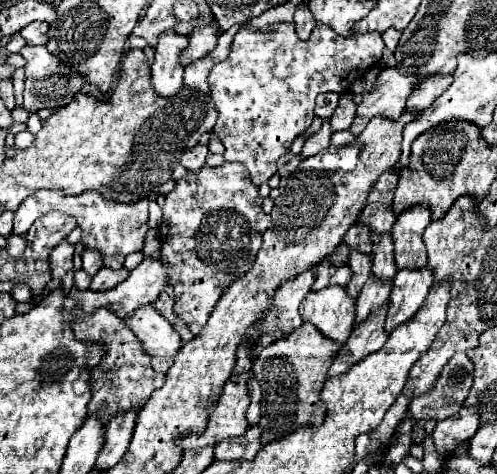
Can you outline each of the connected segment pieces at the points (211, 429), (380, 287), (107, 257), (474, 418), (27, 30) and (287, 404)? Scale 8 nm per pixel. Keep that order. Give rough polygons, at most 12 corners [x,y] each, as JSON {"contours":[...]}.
{"contours":[[[227,382],[205,430],[175,440],[199,450],[245,434],[251,404],[243,382]],[[369,278],[357,298],[355,324],[385,306],[391,282]],[[37,190],[15,212],[25,234],[39,216],[69,214],[85,248],[119,270],[143,250],[147,198],[121,204],[87,190]],[[463,406],[431,434],[441,456],[455,452],[479,428],[479,410]],[[33,22],[19,34],[31,46],[47,44],[49,24]],[[311,324],[297,354],[263,348],[261,444],[325,418],[319,392],[339,344]]]}

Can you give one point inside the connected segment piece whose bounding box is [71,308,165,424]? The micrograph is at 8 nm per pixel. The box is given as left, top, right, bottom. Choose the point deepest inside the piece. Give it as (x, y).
(123, 380)

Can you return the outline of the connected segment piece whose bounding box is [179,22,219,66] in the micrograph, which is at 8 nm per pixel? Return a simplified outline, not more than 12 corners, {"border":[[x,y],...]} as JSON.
{"border":[[217,24],[197,26],[179,54],[183,66],[197,62],[217,44]]}

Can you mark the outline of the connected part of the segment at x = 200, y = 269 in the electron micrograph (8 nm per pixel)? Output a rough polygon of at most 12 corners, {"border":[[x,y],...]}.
{"border":[[247,170],[179,178],[159,236],[193,334],[249,272],[269,214]]}

